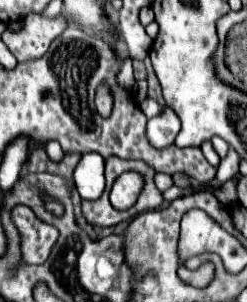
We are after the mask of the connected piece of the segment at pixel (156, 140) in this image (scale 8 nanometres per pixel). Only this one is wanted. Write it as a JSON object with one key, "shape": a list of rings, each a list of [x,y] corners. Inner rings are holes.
{"shape":[[[164,107],[164,113],[160,117],[154,117],[154,119],[148,121],[146,139],[152,147],[162,149],[162,147],[168,147],[168,145],[174,143],[178,131],[180,131],[178,115],[172,109]]]}

